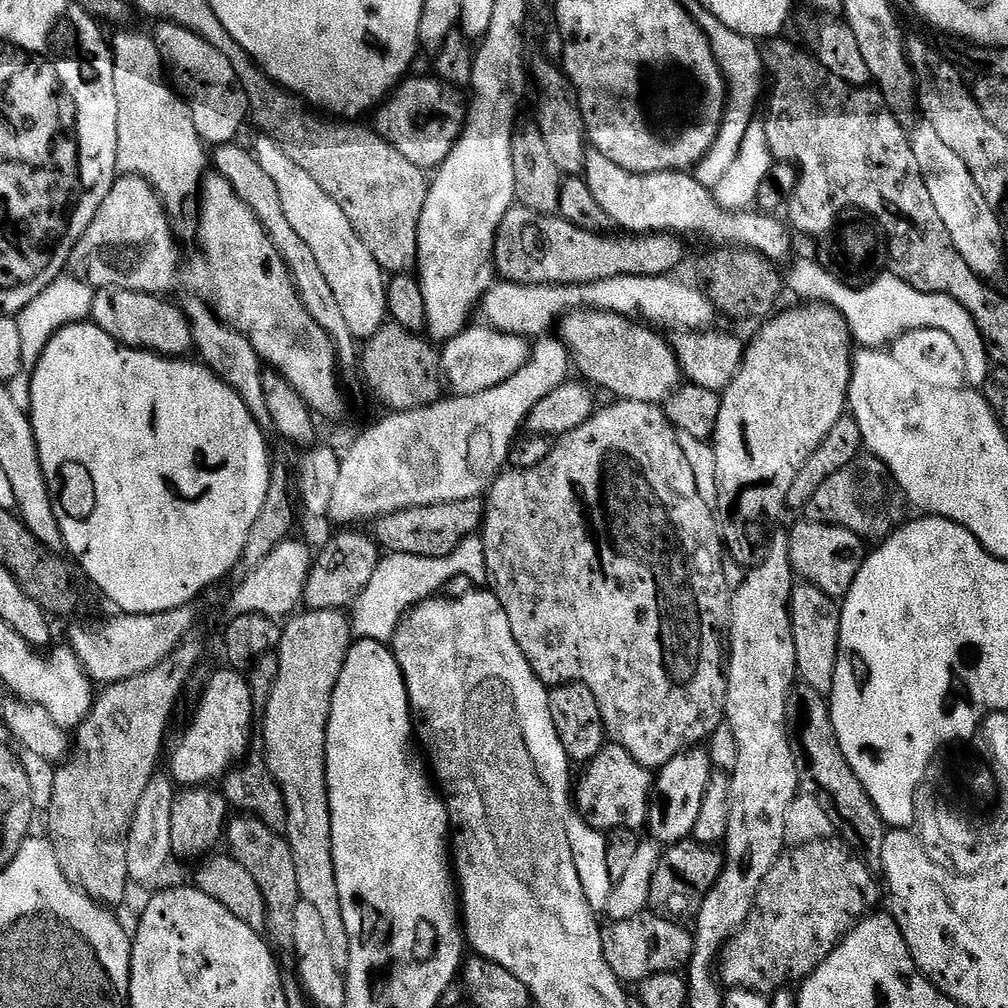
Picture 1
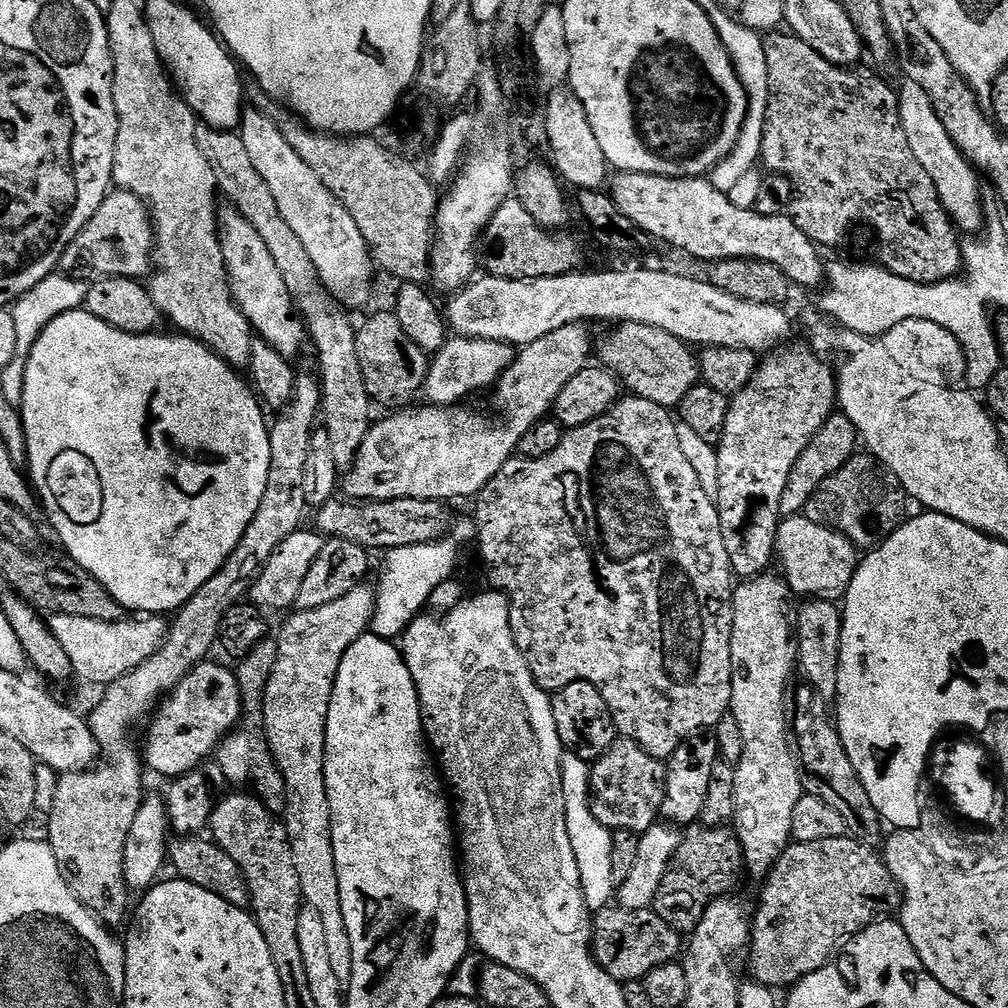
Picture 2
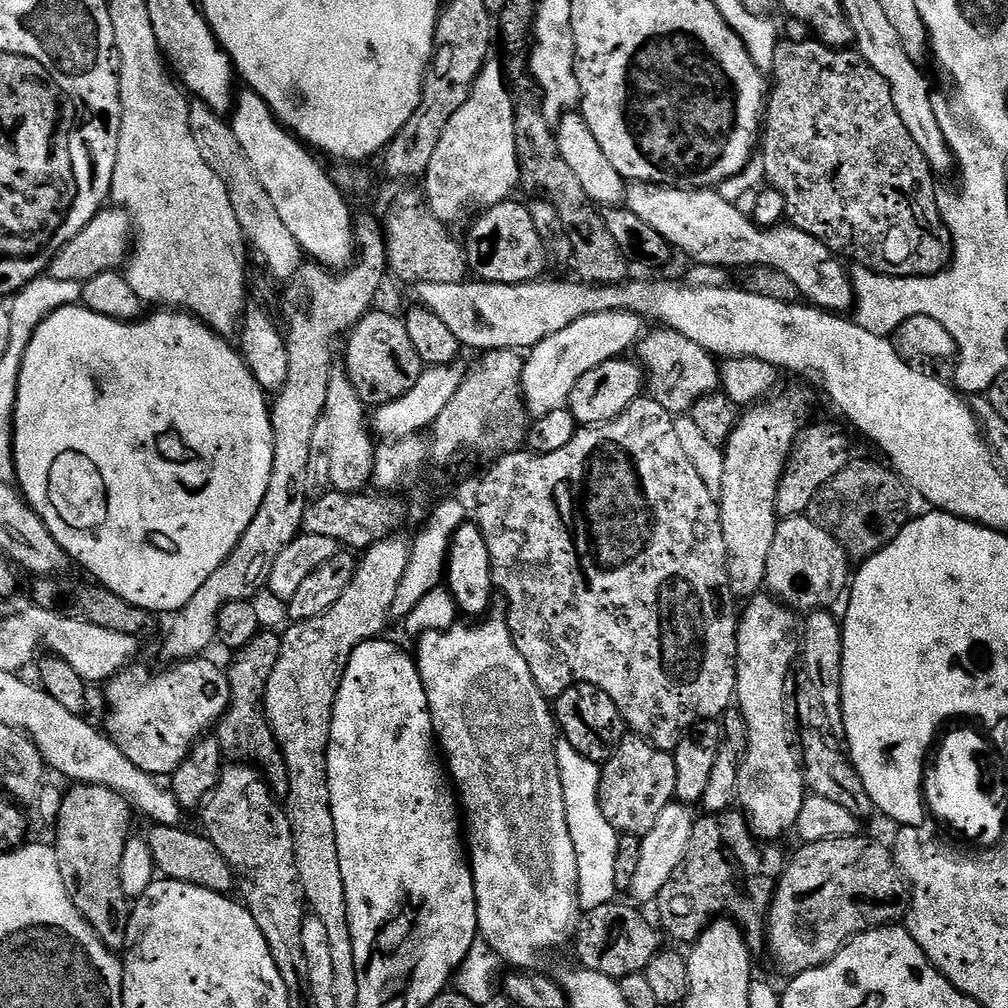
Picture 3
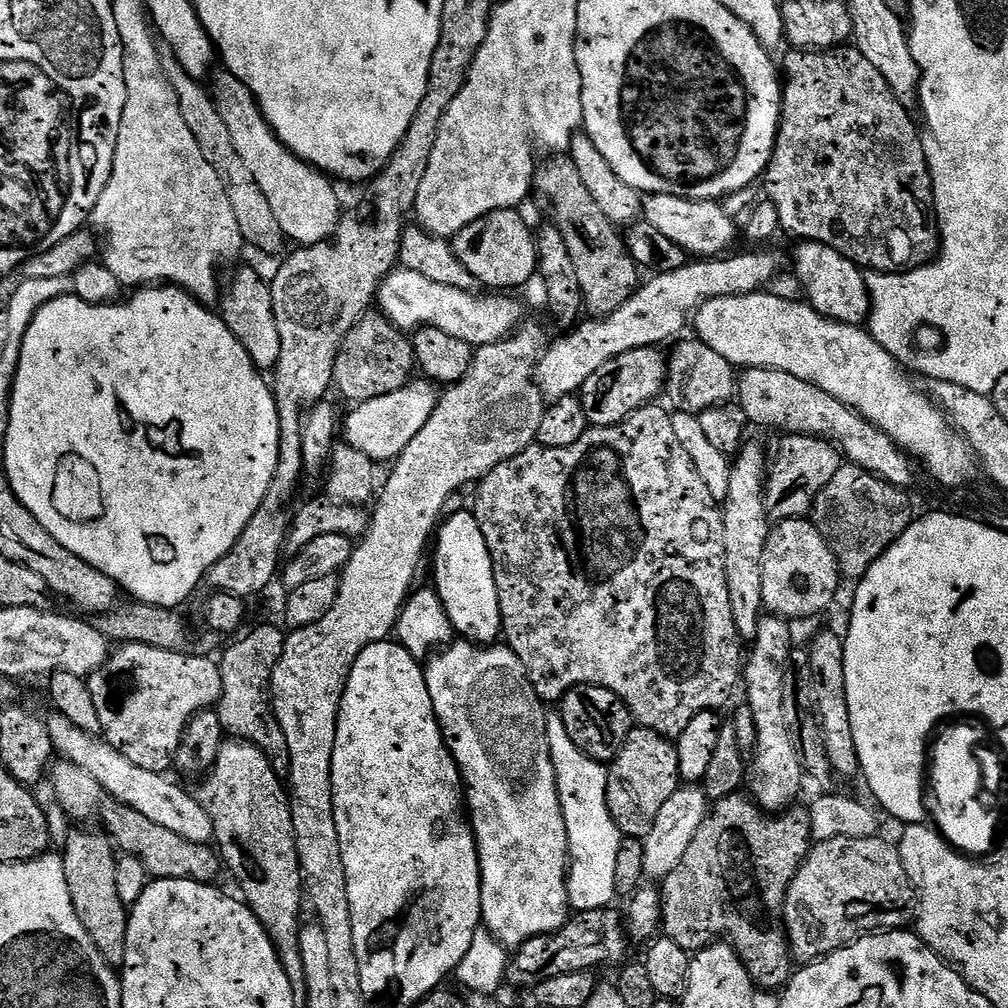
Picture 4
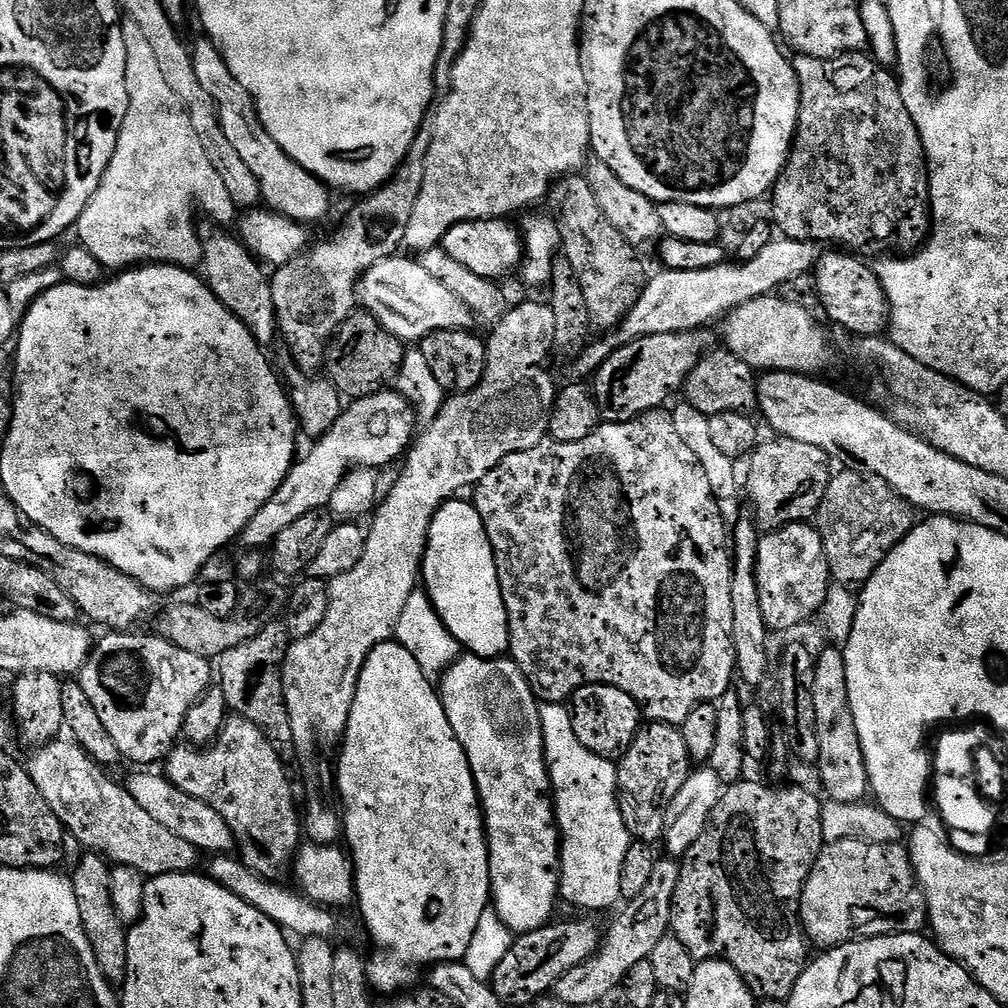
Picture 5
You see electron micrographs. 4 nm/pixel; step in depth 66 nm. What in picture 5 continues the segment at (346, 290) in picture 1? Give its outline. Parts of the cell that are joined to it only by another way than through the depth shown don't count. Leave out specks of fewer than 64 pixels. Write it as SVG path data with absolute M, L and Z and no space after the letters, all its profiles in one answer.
M201 38L196 45L191 45L190 51L194 74L198 74L203 88L210 93L210 98L214 98L222 130L226 130L226 139L233 144L234 150L238 150L238 154L242 154L242 162L250 166L250 174L258 178L263 203L271 211L281 212L286 218L302 225L313 226L312 224L318 223L328 212L328 185L310 174L310 170L298 166L298 162L294 162L294 158L290 158L286 150L282 150L282 146L278 146L278 142L270 138L260 121L260 111L256 109L254 98L250 98L246 86L242 86L242 82L238 82L238 78L230 74L230 66L226 66L226 62L220 57L220 51L211 40Z

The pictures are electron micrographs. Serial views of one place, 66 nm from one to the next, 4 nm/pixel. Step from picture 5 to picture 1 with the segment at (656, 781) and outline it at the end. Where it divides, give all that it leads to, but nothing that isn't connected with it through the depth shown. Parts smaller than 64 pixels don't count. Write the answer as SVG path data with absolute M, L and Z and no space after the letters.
M605 743L604 749L583 765L574 784L575 811L590 826L602 833L614 828L643 829L648 822L648 803L652 801L654 776L622 746Z

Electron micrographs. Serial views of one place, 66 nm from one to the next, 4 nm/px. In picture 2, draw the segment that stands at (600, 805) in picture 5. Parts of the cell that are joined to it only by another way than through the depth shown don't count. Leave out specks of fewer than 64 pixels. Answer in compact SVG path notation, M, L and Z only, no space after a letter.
M565 751L562 758L562 794L566 802L566 830L570 833L570 846L574 846L574 859L578 862L578 878L582 878L582 894L586 898L589 912L595 914L609 907L618 892L614 886L613 829L602 826L602 822L598 822L598 818L594 818L592 813L592 769L589 761L578 758L570 751Z

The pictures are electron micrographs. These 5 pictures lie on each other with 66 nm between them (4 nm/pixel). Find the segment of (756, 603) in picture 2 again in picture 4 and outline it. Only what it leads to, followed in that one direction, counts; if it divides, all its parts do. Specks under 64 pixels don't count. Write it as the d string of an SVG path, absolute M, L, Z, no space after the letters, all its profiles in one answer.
M771 614L760 617L758 634L751 640L752 653L747 653L742 668L742 692L748 695L746 707L754 714L754 726L758 726L756 751L751 753L746 768L746 792L765 812L779 814L797 803L796 795L806 781L804 765L797 741L792 739L790 726L786 726L786 670L792 658L794 641L793 625Z

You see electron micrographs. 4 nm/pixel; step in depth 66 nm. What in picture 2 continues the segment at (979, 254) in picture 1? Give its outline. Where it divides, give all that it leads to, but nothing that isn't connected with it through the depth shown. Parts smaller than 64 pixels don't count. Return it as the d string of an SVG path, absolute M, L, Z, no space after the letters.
M910 78L903 82L905 84L899 85L898 88L900 117L902 130L906 130L906 142L910 142L910 150L914 158L918 158L922 170L930 174L930 182L934 182L934 190L938 190L938 198L947 210L952 223L961 229L983 229L986 224L986 215L984 216L984 208L980 205L980 184L976 181L977 169L971 160L967 160L962 155L954 138L946 134L946 126L942 126L942 120L938 118L926 90L922 90L922 86L918 86L918 82Z

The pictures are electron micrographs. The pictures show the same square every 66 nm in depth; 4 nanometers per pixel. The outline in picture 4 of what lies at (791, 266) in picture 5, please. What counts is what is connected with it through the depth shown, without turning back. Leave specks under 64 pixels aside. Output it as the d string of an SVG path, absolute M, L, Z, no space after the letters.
M764 250L750 251L754 252L744 252L741 256L724 254L719 258L700 258L682 266L682 270L653 275L652 281L649 284L648 281L641 283L635 294L625 304L618 306L618 310L614 310L614 314L585 319L575 328L560 334L564 336L558 337L557 340L553 339L544 355L541 356L539 366L536 367L536 385L540 387L540 391L549 401L577 395L580 387L586 382L586 378L590 378L590 374L595 374L600 367L606 366L606 362L610 362L610 358L618 358L618 354L626 354L626 350L655 348L664 346L667 340L675 341L681 335L679 332L687 324L689 327L690 317L696 309L706 301L723 296L745 296L751 292L761 291L778 271L776 256L772 252L760 252Z

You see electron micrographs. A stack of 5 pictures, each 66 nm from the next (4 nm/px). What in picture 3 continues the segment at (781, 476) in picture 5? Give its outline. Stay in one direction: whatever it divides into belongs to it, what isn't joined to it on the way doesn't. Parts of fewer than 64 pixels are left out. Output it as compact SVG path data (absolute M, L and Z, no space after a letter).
M816 424L805 427L802 435L797 439L788 465L784 468L784 473L778 486L776 495L777 517L803 516L807 513L810 502L814 502L814 494L847 466L849 460L853 459L852 440L836 424Z

